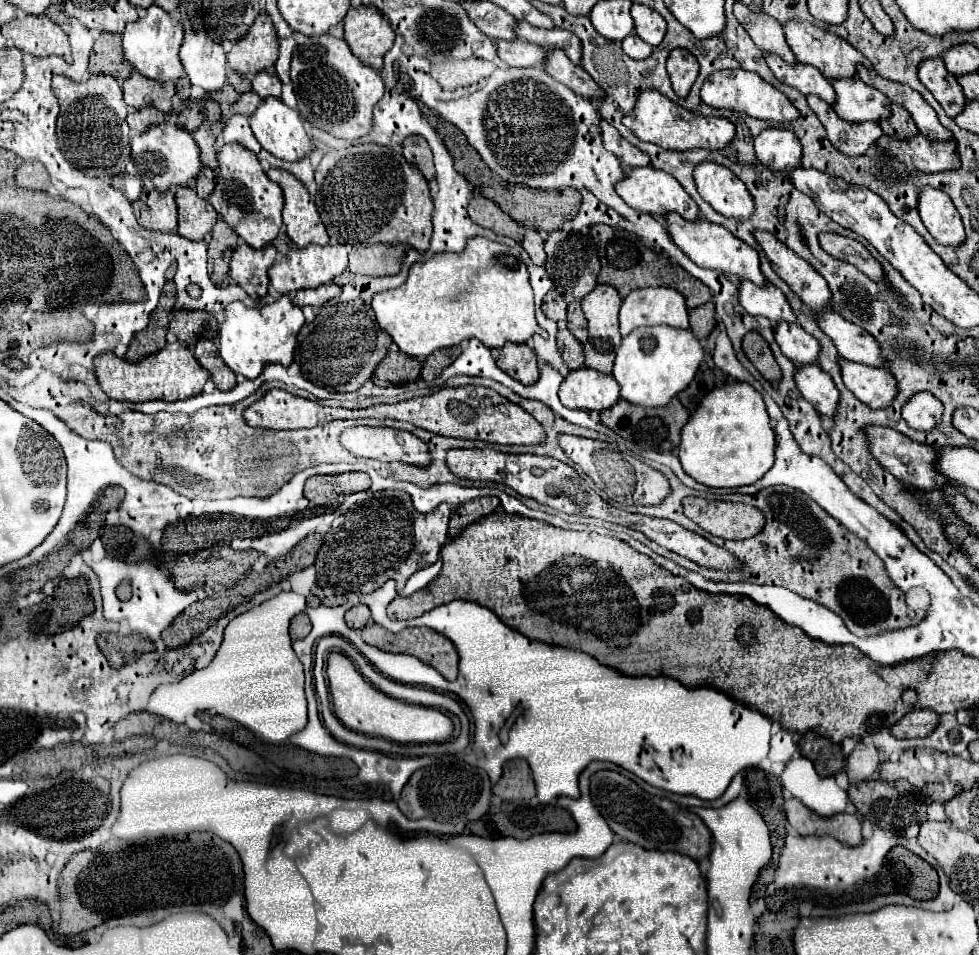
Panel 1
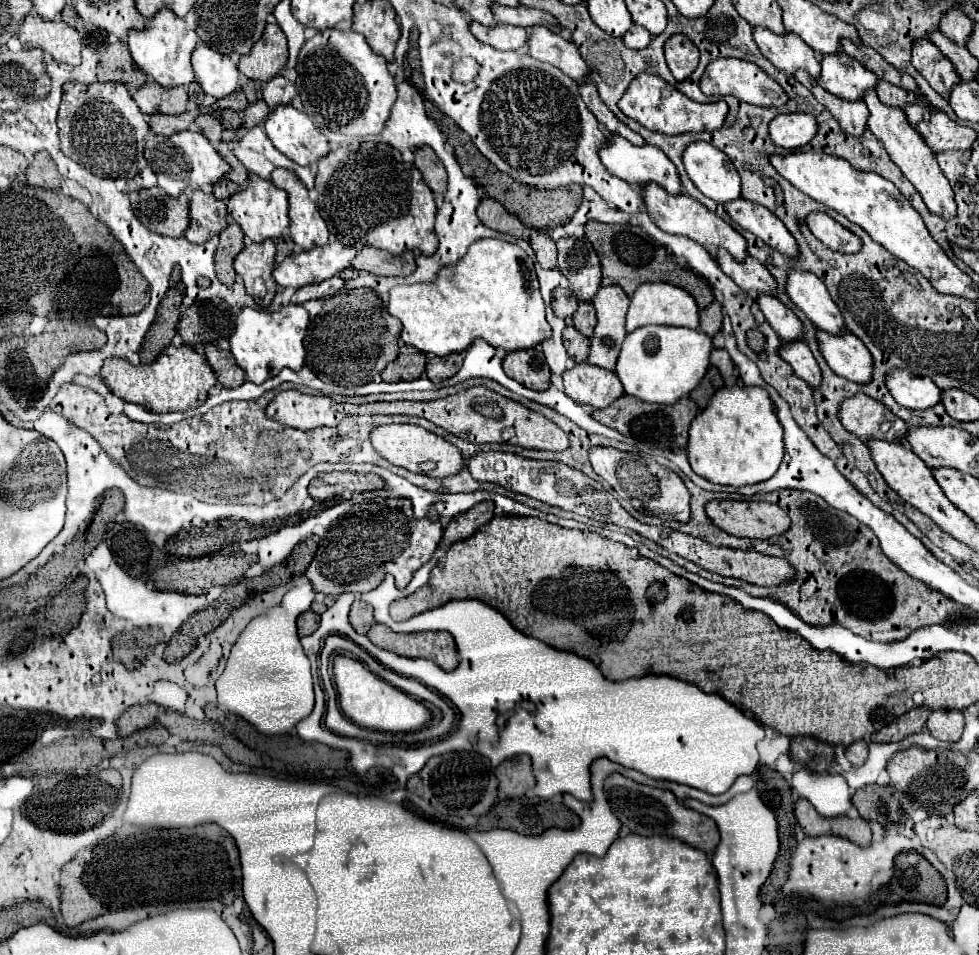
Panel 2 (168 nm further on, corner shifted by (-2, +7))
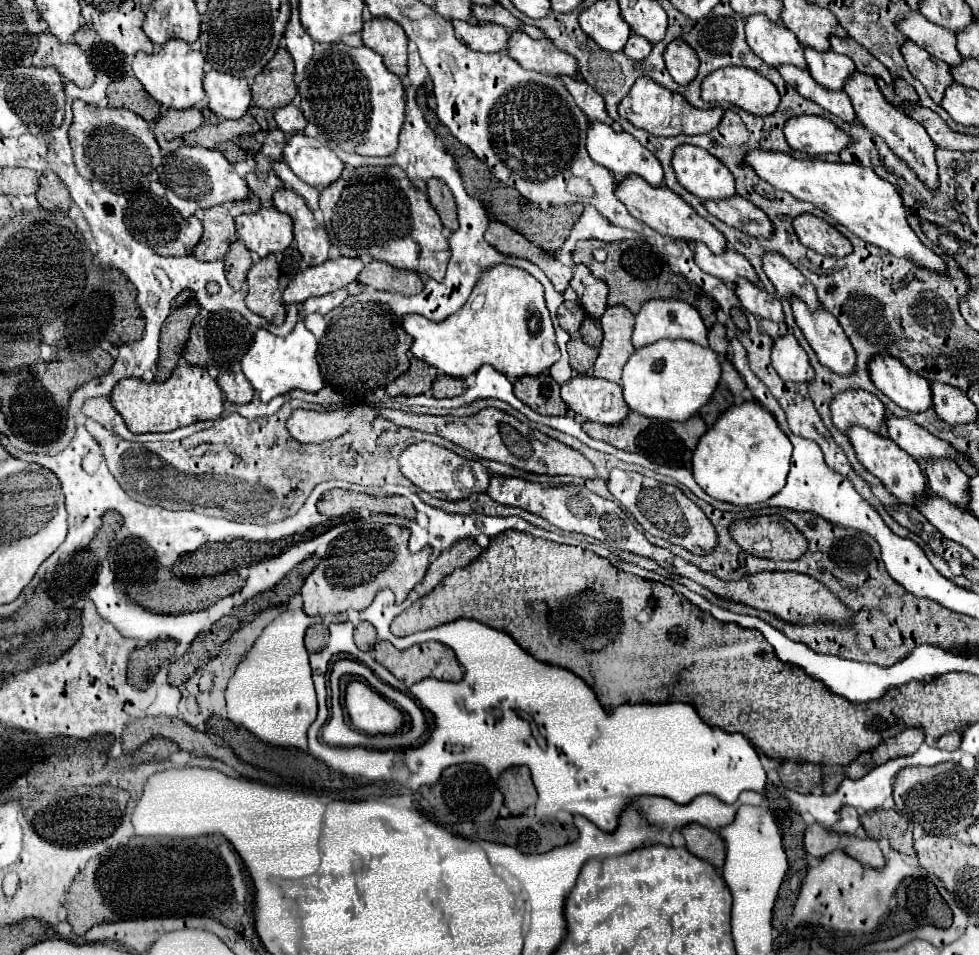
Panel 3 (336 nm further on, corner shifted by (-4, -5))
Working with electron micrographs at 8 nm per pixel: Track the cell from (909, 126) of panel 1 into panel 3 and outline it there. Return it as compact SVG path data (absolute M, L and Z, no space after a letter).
M878 78L878 86L880 86L880 92L884 94L884 98L886 98L890 104L894 104L894 106L900 106L902 102L918 104L918 94L916 94L916 90L914 90L908 82L904 82L904 80L900 80L900 78L894 78L892 84L886 84L884 80Z

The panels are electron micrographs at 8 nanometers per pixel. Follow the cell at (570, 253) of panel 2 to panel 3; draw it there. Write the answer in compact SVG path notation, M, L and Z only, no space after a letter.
M576 264L572 266L572 270L574 270L574 276L572 276L570 286L576 290L578 302L592 318L602 318L606 310L608 286L602 280L594 278L592 272L584 264Z

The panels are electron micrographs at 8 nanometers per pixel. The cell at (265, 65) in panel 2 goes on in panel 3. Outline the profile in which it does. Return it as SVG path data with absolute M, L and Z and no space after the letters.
M278 50L264 72L252 82L252 104L266 110L278 110L298 94L294 84L294 62L288 50Z

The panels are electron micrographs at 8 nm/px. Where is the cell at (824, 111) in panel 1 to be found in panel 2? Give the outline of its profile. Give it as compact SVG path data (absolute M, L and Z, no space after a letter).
M796 72L796 78L814 94L814 98L824 104L824 108L838 120L840 128L848 134L848 136L856 136L860 138L866 130L866 122L868 122L868 108L866 104L860 102L844 102L838 100L836 96L830 96L830 92L826 92L814 78L810 78L806 72Z

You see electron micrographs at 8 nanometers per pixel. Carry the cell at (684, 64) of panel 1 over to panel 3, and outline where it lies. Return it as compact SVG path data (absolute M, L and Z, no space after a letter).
M680 38L672 40L666 50L664 50L664 62L666 62L666 68L670 72L670 76L674 78L674 82L686 86L690 84L694 78L696 78L696 72L698 72L698 56L696 52Z

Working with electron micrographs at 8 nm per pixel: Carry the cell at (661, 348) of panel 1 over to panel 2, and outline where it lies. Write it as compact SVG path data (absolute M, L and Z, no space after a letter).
M642 326L630 334L622 344L616 374L624 392L656 404L674 404L678 398L688 396L708 370L712 352L712 338L700 330L684 326Z

